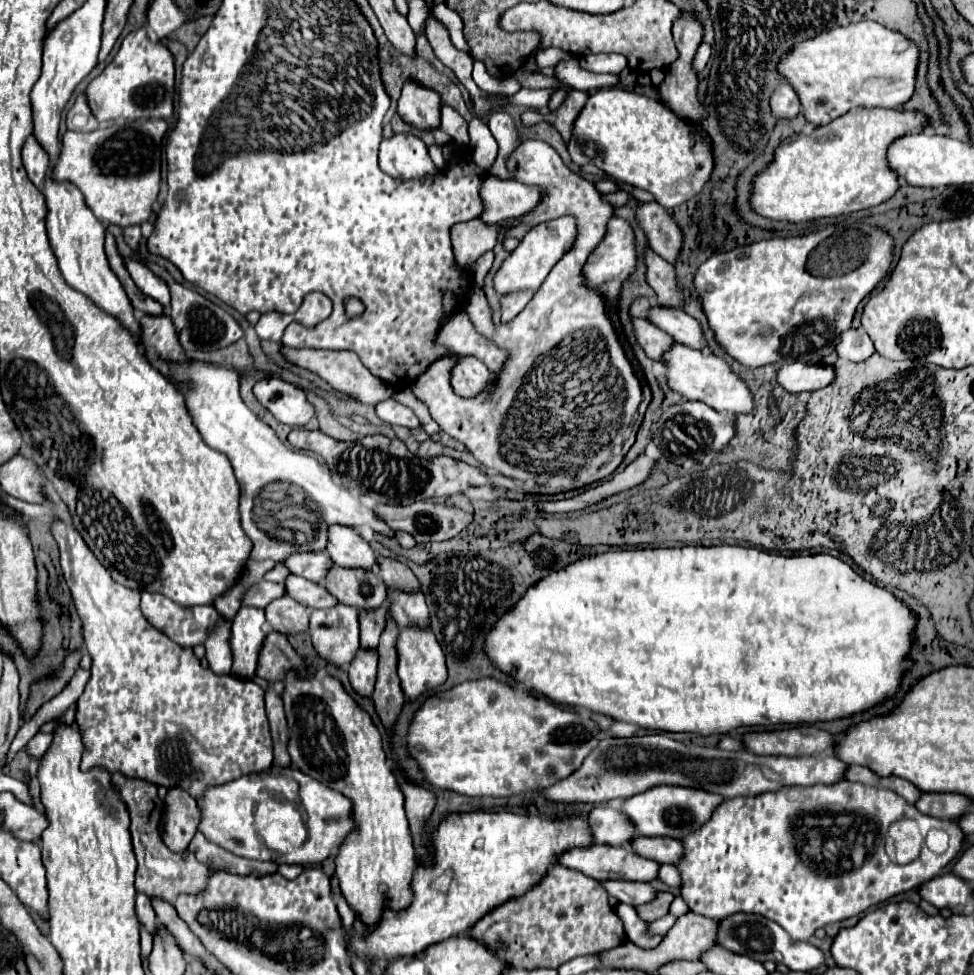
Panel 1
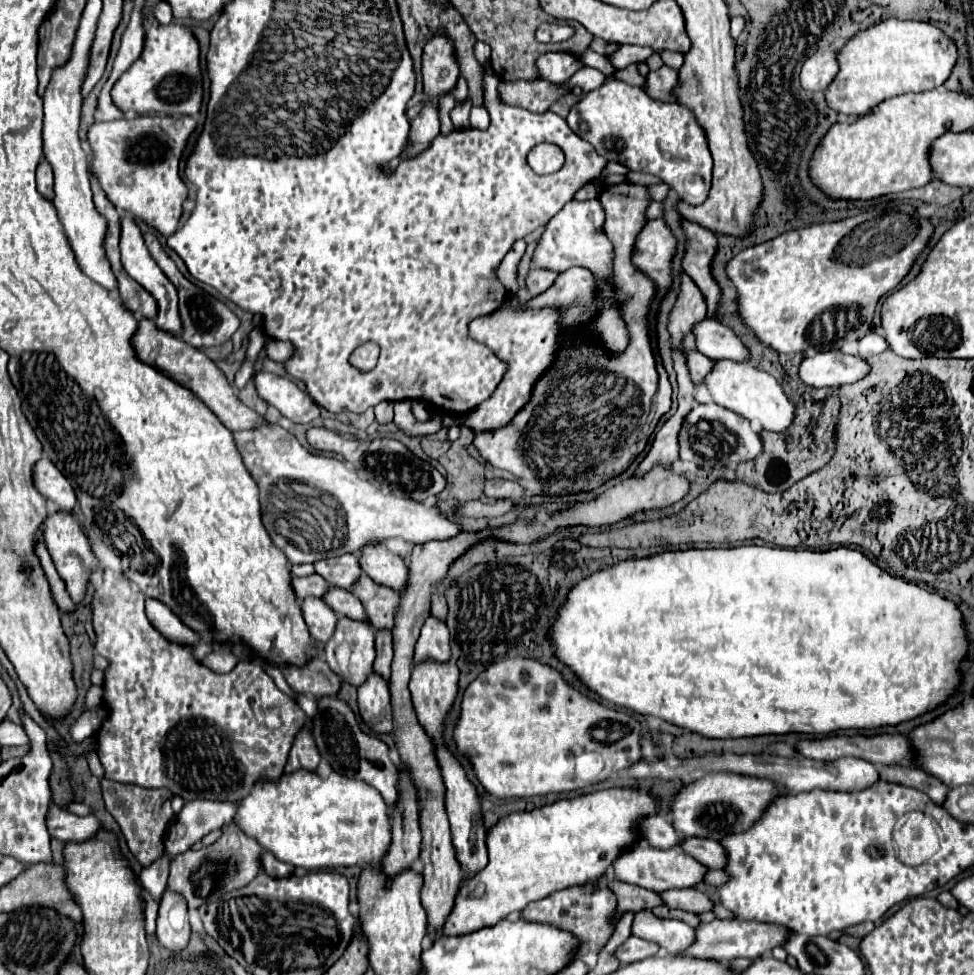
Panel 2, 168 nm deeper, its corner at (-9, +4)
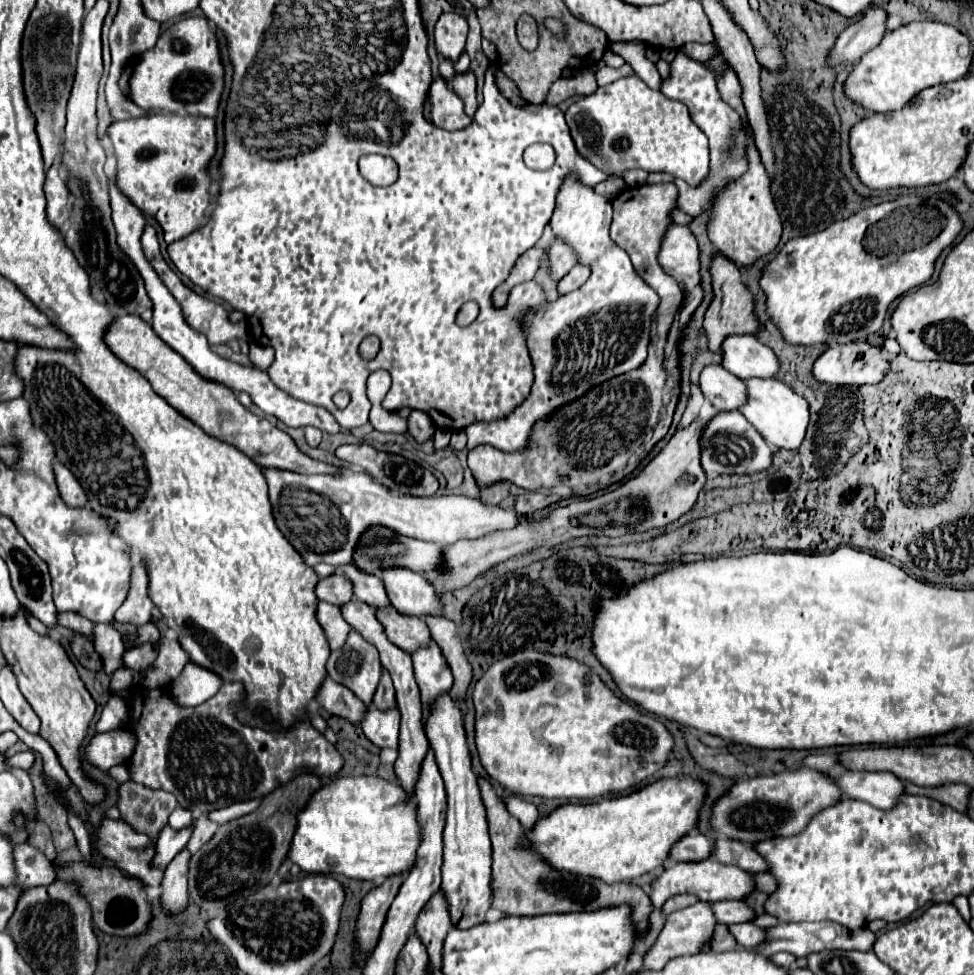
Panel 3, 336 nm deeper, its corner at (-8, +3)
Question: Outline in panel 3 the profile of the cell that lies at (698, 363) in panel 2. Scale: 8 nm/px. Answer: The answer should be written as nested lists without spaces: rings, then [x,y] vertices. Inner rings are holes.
[[[722,365],[704,367],[700,375],[700,389],[718,411],[740,411],[740,407],[748,401],[744,381]]]

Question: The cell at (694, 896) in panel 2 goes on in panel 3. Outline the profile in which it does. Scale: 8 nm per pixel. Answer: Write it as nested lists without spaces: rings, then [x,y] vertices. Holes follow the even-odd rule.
[[[718,901],[718,903],[712,903],[712,907],[714,907],[714,913],[716,913],[716,919],[720,923],[726,923],[726,925],[750,923],[758,915],[744,901]]]

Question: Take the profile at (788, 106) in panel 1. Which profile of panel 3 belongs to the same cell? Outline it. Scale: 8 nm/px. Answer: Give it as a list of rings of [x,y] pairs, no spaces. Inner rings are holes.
[[[872,5],[868,13],[862,15],[862,19],[854,21],[850,27],[846,27],[838,41],[836,47],[832,49],[832,67],[842,67],[850,63],[858,63],[864,53],[874,49],[882,37],[886,35],[886,11],[882,7]]]

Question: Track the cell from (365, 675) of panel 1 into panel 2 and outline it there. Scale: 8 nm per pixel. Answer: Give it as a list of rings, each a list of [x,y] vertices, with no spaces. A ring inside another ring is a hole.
[[[371,672],[359,686],[359,714],[375,732],[391,732],[391,704],[387,680]]]

